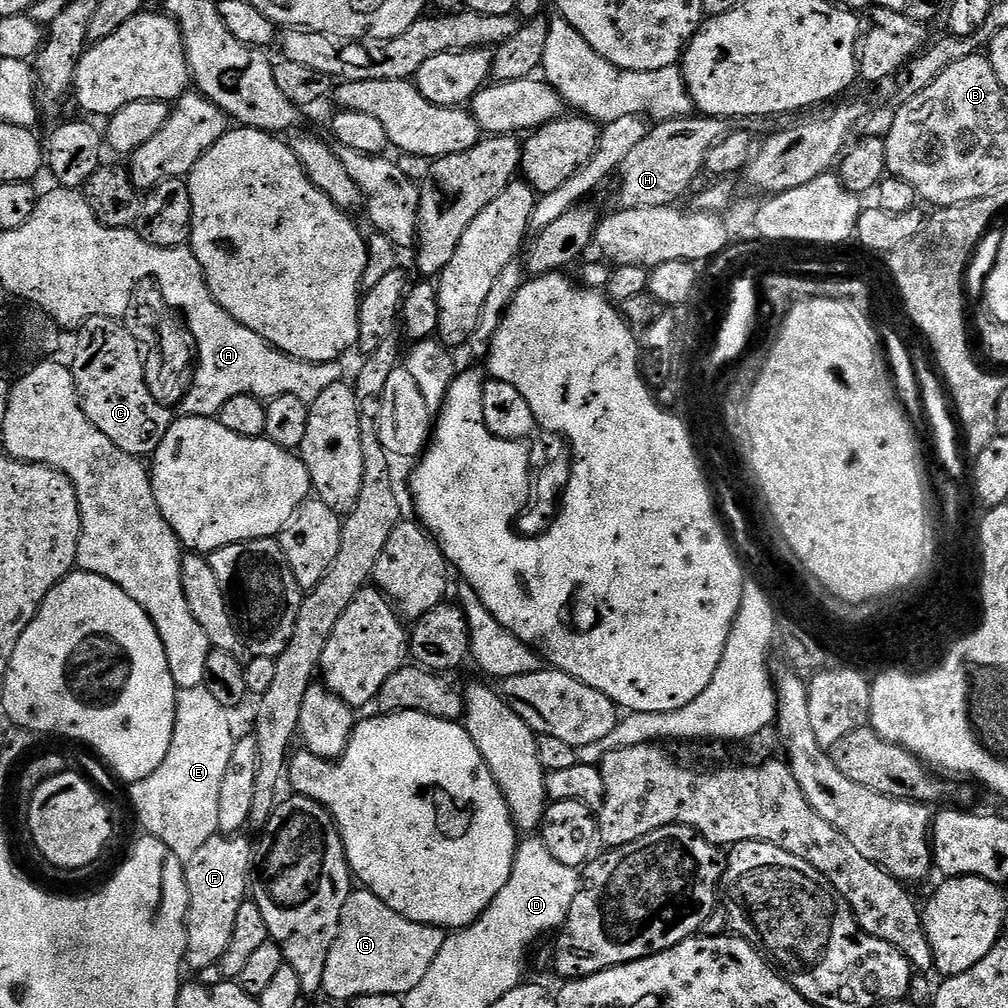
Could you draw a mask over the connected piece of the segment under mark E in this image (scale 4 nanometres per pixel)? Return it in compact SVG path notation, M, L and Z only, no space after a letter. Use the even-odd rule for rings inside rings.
M206 687L181 688L176 694L176 721L174 722L174 738L162 766L150 774L150 778L142 778L131 785L132 808L136 811L136 820L144 827L147 835L158 842L170 846L170 850L182 862L194 858L194 853L210 838L220 832L218 826L218 794L222 790L222 778L226 778L226 770L232 765L230 754L234 754L237 733L232 733L232 720L229 709L216 701L214 694Z

